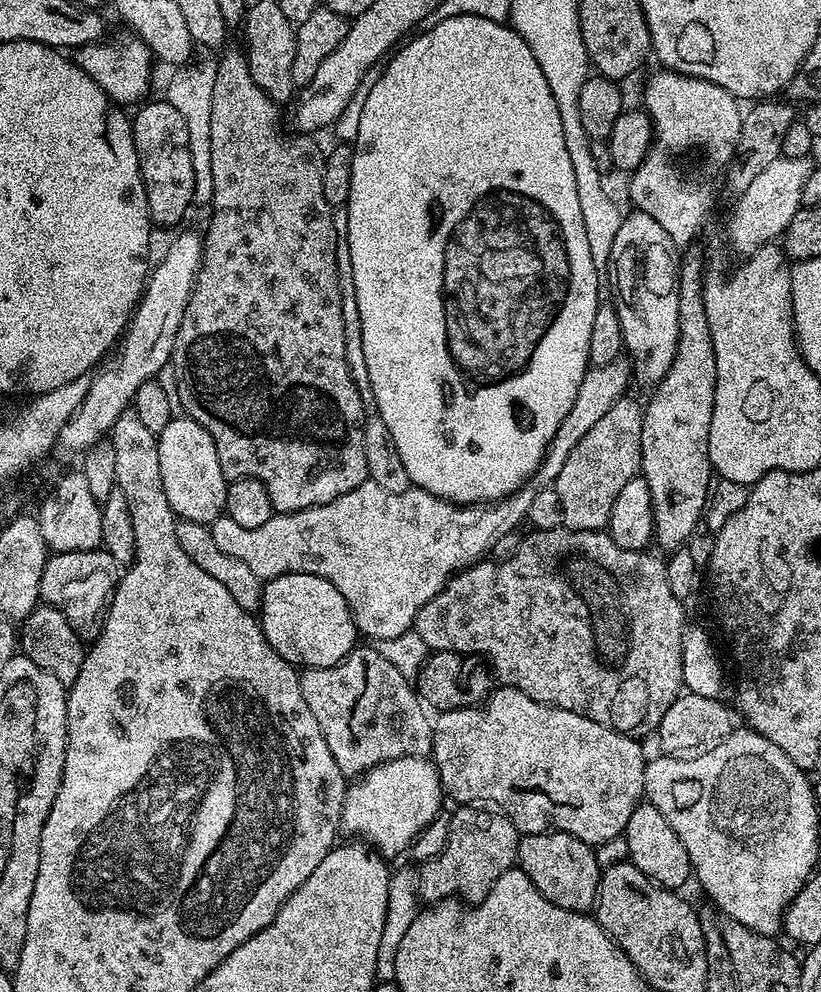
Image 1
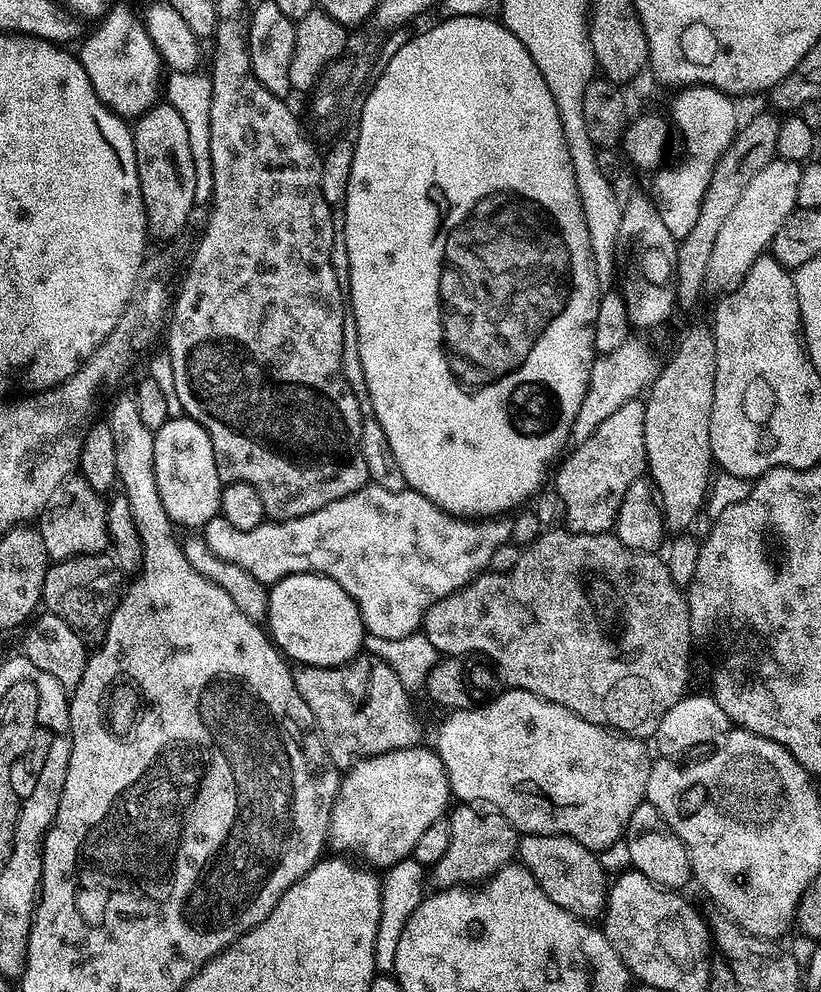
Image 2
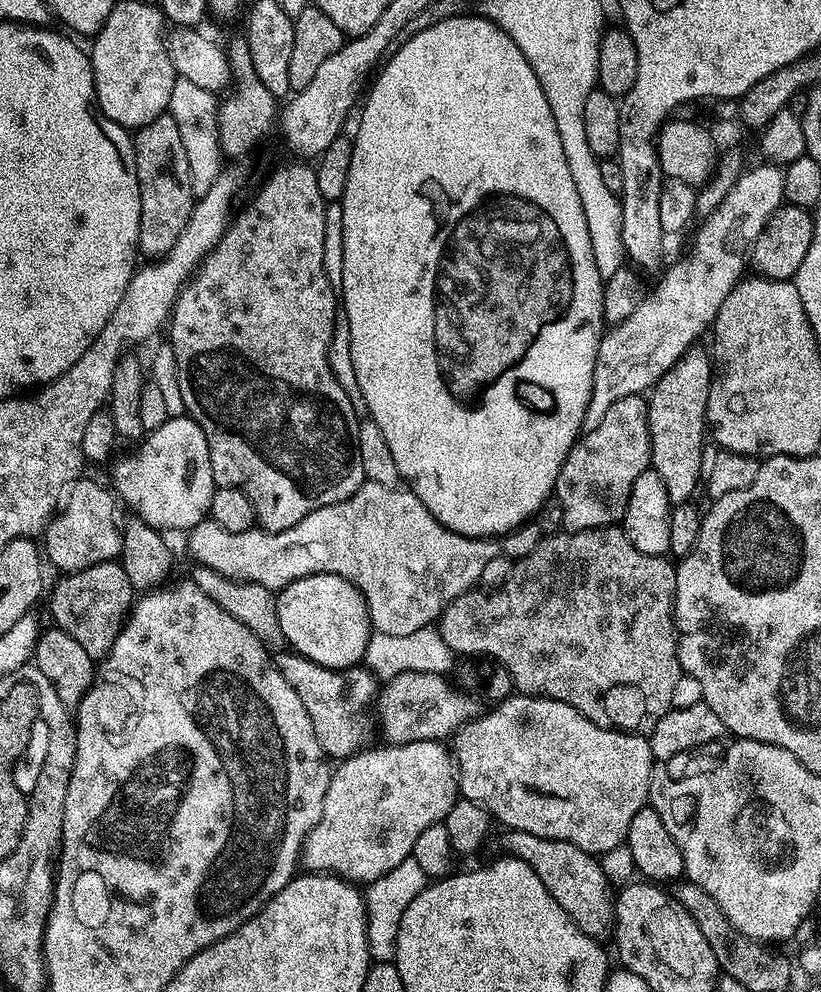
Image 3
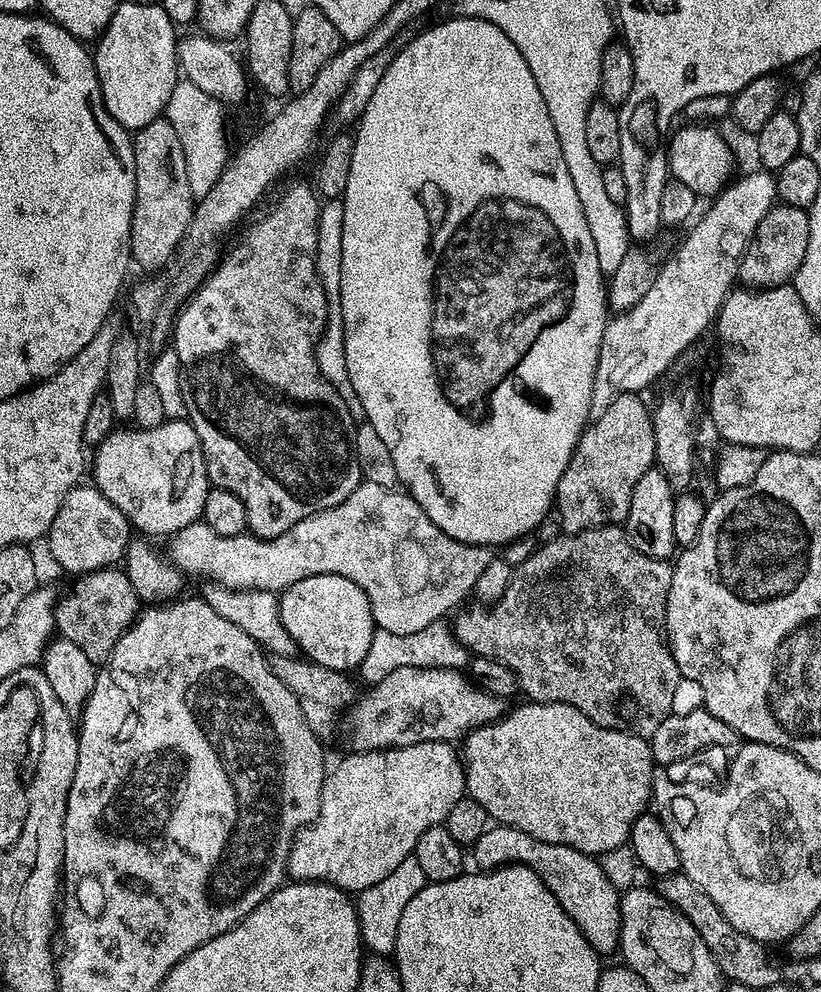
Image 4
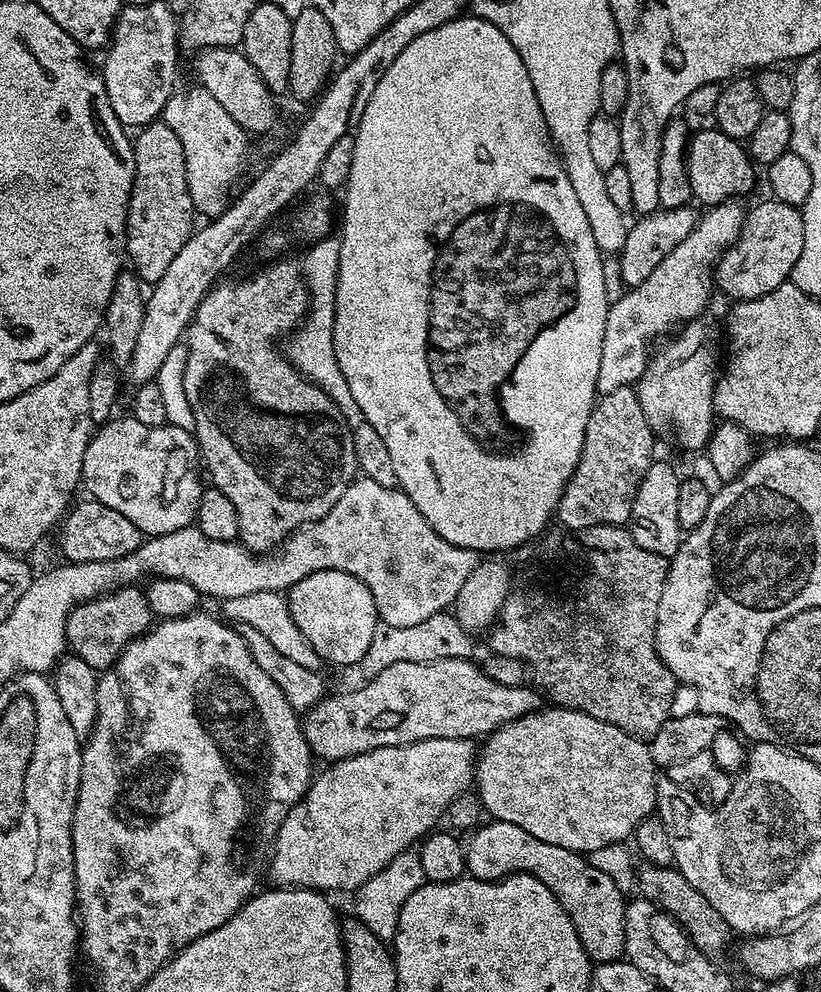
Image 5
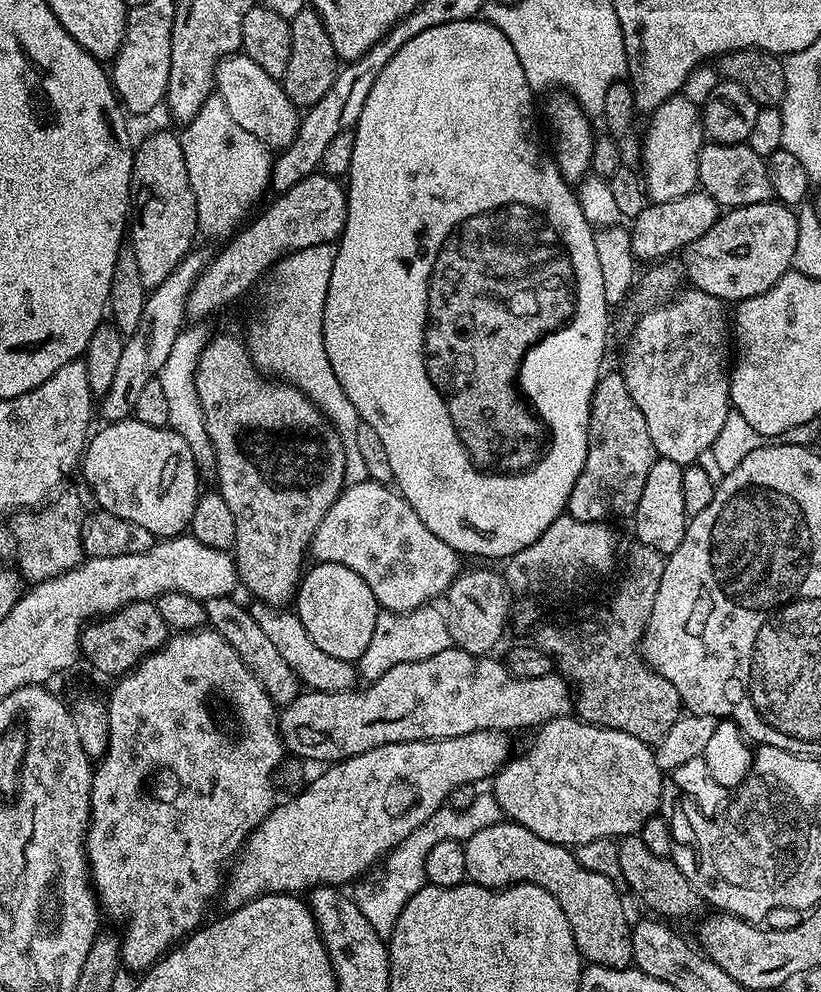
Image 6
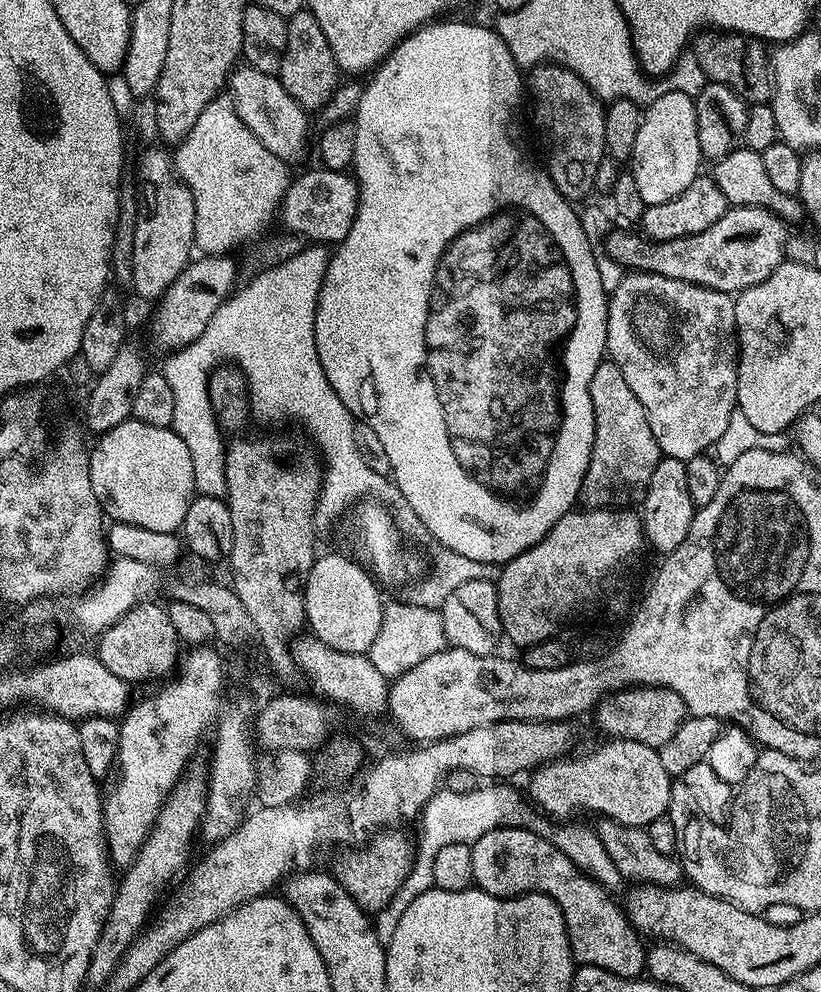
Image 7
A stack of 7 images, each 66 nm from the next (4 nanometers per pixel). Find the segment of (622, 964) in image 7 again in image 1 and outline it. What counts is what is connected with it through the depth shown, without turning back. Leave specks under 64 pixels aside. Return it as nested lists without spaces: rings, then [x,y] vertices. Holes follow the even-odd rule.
[[[530,832],[521,835],[516,859],[530,882],[534,882],[540,893],[554,902],[554,906],[587,913],[595,905],[600,894],[602,869],[596,860],[593,845],[565,832]]]

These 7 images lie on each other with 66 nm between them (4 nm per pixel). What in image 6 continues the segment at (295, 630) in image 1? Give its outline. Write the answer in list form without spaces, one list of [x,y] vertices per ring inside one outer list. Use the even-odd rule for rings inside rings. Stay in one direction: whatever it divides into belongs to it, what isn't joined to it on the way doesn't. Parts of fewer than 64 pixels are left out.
[[[316,562],[301,575],[300,587],[294,597],[294,611],[302,626],[306,626],[306,634],[310,634],[314,646],[326,650],[326,654],[334,658],[356,662],[370,643],[378,605],[370,586],[366,586],[354,570]]]

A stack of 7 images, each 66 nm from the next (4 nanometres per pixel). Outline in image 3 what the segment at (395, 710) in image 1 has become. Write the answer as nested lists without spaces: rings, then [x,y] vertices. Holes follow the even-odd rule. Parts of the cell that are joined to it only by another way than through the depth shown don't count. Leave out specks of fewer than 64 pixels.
[[[291,650],[277,651],[274,659],[282,678],[286,678],[286,682],[294,686],[298,698],[302,698],[302,706],[306,706],[306,714],[310,714],[314,734],[329,757],[353,756],[371,741],[368,739],[372,736],[372,720],[368,711],[378,700],[378,679],[371,669],[365,666],[327,668]]]

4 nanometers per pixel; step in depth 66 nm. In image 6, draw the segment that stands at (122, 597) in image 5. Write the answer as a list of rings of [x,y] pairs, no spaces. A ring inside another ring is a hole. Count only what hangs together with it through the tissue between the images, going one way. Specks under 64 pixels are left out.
[[[139,600],[122,606],[117,612],[101,616],[85,623],[80,631],[80,654],[89,660],[104,676],[119,678],[135,668],[145,656],[159,652],[170,639],[170,630],[162,622],[155,603],[151,600]]]

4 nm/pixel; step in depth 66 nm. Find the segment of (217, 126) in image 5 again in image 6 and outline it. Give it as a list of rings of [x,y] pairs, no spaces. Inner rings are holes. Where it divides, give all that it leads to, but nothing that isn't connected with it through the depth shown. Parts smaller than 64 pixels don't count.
[[[215,94],[202,102],[202,108],[191,122],[183,125],[179,138],[198,210],[197,229],[203,235],[205,232],[208,236],[227,237],[259,202],[260,195],[269,191],[273,153],[261,140],[254,138],[254,134],[242,130],[242,126],[230,118],[226,102]]]

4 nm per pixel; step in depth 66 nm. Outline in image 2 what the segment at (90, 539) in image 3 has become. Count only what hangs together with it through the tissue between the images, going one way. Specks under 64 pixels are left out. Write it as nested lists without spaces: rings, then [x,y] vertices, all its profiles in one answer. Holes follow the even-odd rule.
[[[73,474],[62,481],[60,488],[48,500],[38,517],[38,531],[46,542],[49,561],[69,560],[75,556],[94,556],[109,551],[108,505],[105,497],[85,482],[84,477]]]

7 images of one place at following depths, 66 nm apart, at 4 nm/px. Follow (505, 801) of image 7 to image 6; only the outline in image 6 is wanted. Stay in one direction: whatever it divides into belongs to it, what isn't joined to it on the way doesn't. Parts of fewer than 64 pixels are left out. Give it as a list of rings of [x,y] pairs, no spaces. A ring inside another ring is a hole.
[[[478,794],[474,798],[474,802],[470,802],[464,808],[453,808],[451,806],[445,806],[443,808],[439,808],[437,812],[434,814],[430,814],[430,818],[426,818],[426,822],[422,822],[422,826],[418,826],[418,830],[414,830],[414,834],[410,834],[410,838],[406,838],[400,845],[396,848],[393,848],[391,852],[388,853],[387,856],[384,857],[382,861],[382,869],[384,868],[384,873],[381,874],[377,880],[372,880],[369,884],[364,884],[365,882],[360,882],[355,885],[356,892],[354,891],[354,899],[356,901],[356,905],[358,906],[358,910],[362,910],[362,915],[366,917],[366,922],[370,922],[370,926],[374,926],[374,931],[380,935],[384,941],[386,942],[393,934],[394,934],[394,926],[398,923],[398,918],[402,914],[402,910],[406,910],[406,902],[410,902],[410,898],[414,898],[414,894],[418,894],[418,890],[425,883],[424,879],[424,867],[426,866],[426,854],[430,854],[430,850],[433,846],[438,846],[438,842],[442,842],[443,840],[459,840],[461,842],[468,840],[474,834],[478,834],[478,830],[486,830],[486,826],[494,826],[495,824],[501,823],[502,813],[500,807],[498,806],[498,802],[496,801],[495,796],[491,794]]]

